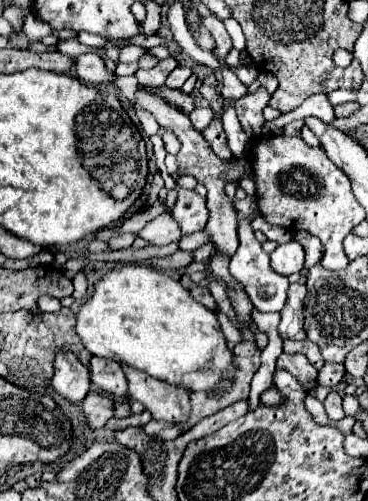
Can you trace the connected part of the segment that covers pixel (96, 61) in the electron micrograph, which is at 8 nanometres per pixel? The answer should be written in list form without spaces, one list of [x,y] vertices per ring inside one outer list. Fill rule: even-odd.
[[[85,53],[77,57],[77,77],[89,85],[101,85],[113,83],[117,75],[111,69],[107,69],[107,65],[97,53]]]

